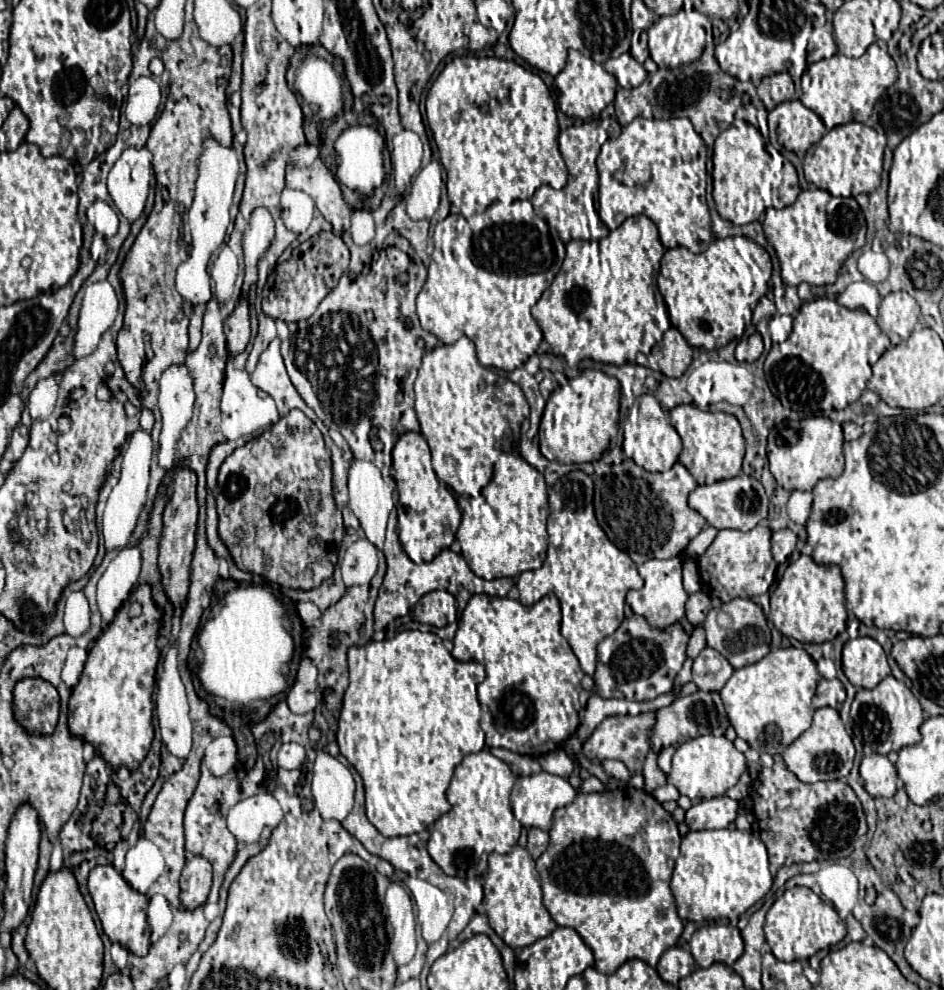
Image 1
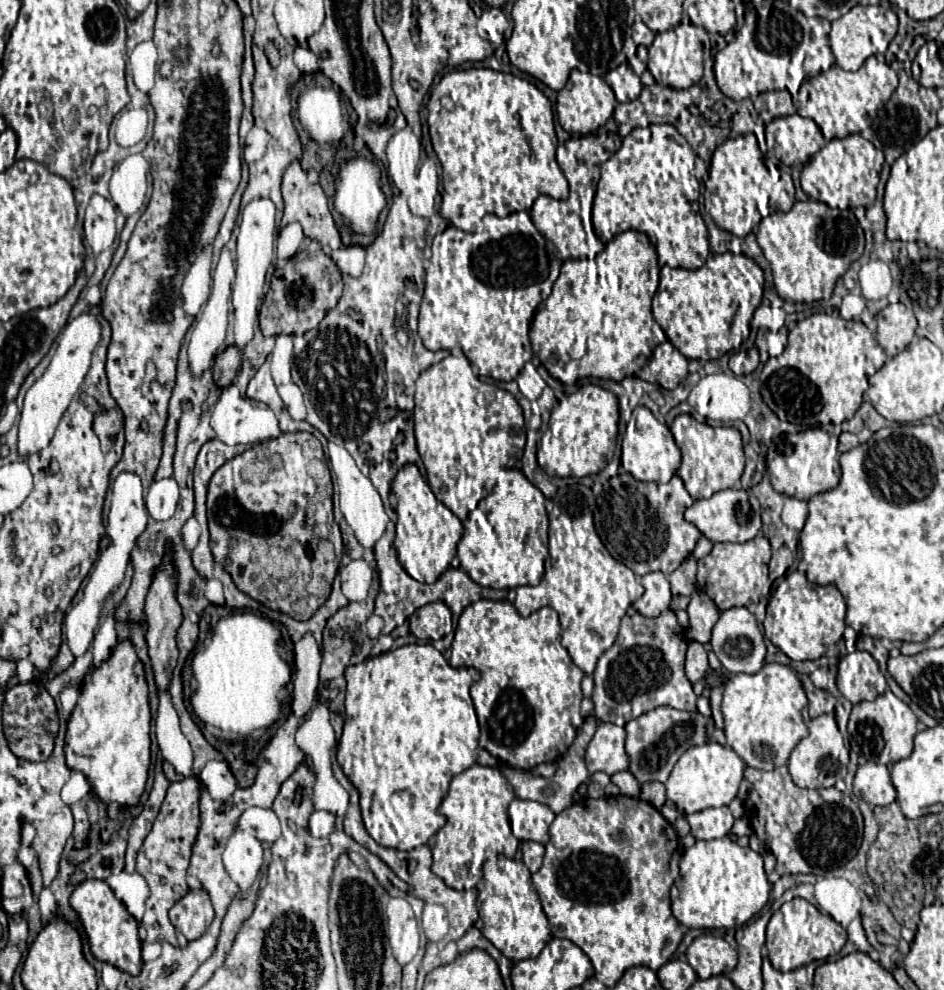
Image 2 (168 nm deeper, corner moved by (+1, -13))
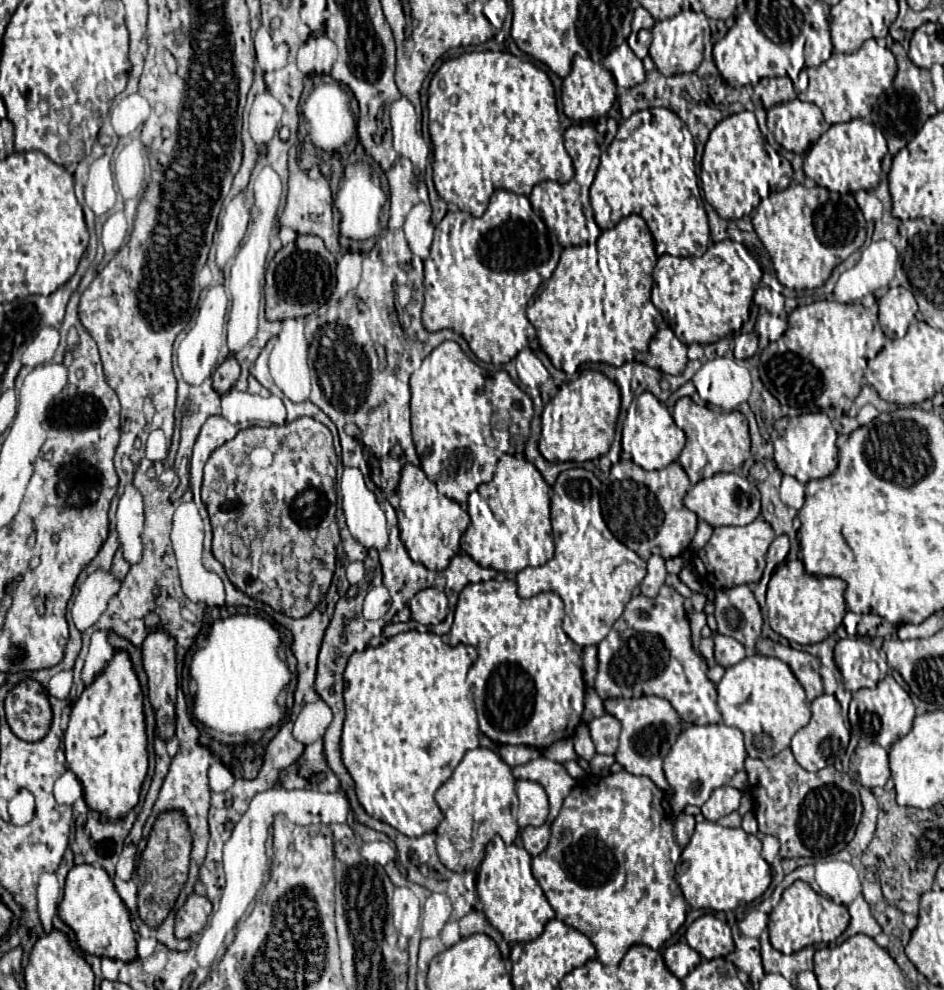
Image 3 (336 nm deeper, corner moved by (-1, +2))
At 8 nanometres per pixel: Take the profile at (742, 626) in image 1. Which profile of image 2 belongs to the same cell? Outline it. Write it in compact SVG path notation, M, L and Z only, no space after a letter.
M730 608L720 614L720 620L714 624L712 630L712 650L718 656L722 668L728 674L756 674L764 666L766 658L766 644L764 644L764 634L760 630L760 624L748 608Z

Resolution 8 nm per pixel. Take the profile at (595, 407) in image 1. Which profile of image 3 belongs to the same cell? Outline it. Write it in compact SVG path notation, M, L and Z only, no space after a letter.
M582 371L578 379L560 385L556 397L544 407L540 453L546 461L592 461L602 457L614 439L620 413L620 389L600 371Z

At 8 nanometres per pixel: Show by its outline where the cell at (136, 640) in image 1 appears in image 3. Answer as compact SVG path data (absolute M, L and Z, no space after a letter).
M124 651L114 653L108 667L86 687L72 707L64 733L68 769L78 777L86 805L108 821L118 821L136 807L148 769L142 689Z

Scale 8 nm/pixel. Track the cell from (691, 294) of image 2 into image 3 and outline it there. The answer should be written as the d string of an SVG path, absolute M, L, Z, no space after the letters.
M714 243L702 257L672 257L662 255L654 267L652 303L662 313L674 335L690 345L710 345L728 333L740 333L743 317L750 318L750 305L762 269L742 243Z

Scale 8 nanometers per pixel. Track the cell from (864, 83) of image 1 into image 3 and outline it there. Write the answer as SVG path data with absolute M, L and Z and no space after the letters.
M868 39L860 47L860 51L852 55L832 53L832 57L824 61L820 67L804 68L799 74L795 89L798 99L818 105L824 119L830 125L834 125L870 115L872 105L880 97L880 93L892 85L894 73L896 73L896 59L892 51L880 47L876 39Z

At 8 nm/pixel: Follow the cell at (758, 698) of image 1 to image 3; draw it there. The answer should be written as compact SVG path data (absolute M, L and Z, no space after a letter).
M756 653L726 669L718 683L716 703L722 721L744 733L748 755L762 761L790 747L792 735L810 721L810 703L806 701L806 693L790 667L776 657L762 657Z

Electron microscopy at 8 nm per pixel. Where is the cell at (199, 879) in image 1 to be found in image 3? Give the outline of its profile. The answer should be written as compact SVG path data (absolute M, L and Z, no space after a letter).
M192 893L184 903L184 907L176 913L174 935L178 939L190 939L192 935L198 935L208 923L210 913L212 913L212 903L206 897Z

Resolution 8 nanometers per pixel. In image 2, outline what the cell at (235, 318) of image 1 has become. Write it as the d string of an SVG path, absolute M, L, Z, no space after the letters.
M228 346L222 352L218 352L218 356L214 360L214 368L212 368L216 386L224 388L224 386L234 382L238 366L240 366L240 360L242 360L242 352L236 346Z

